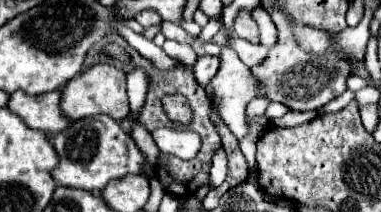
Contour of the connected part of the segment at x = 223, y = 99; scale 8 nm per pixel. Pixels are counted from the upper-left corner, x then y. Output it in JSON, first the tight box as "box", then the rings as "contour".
{"box":[206,49,262,139],"contour":[[[222,49],[220,59],[220,71],[214,81],[210,81],[210,87],[206,87],[206,93],[214,95],[220,117],[226,119],[230,131],[242,139],[248,133],[244,119],[246,105],[258,95],[262,81],[254,77],[254,73],[238,59],[232,49]]]}

